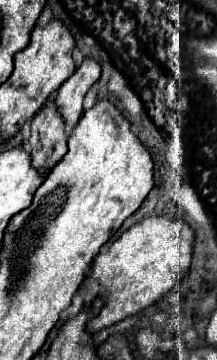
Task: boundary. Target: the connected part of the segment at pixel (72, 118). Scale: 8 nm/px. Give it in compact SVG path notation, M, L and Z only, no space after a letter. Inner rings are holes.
M86 57L58 89L56 105L62 113L68 129L72 129L78 123L78 119L82 115L84 95L92 87L92 83L98 81L98 77L100 77L100 65L94 59Z

